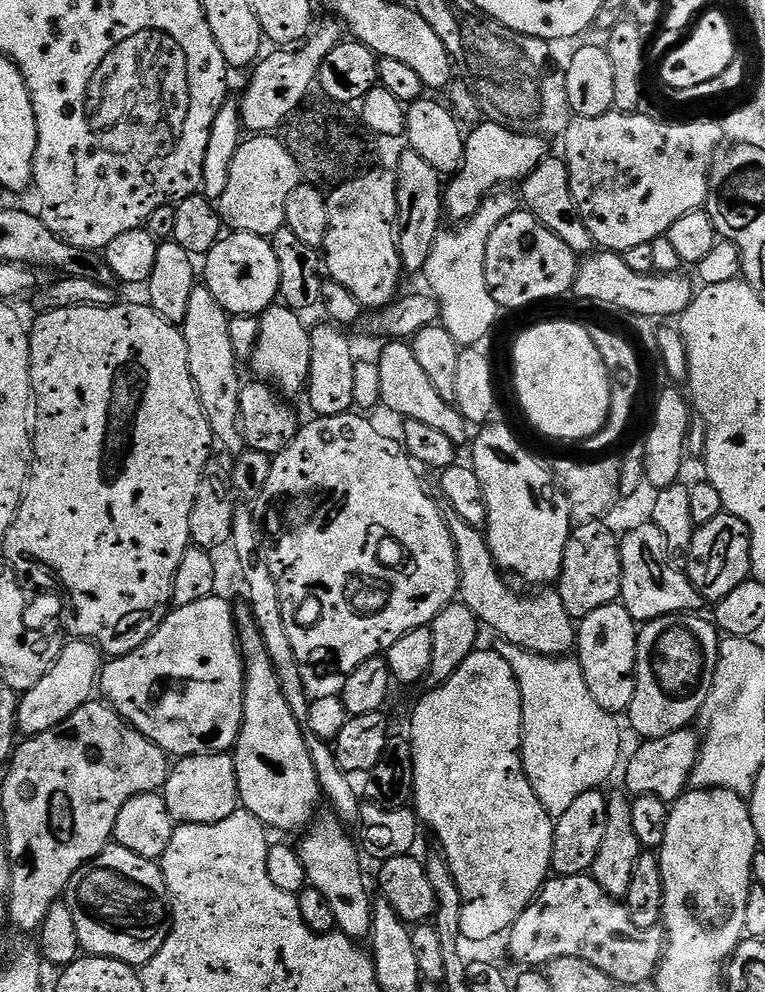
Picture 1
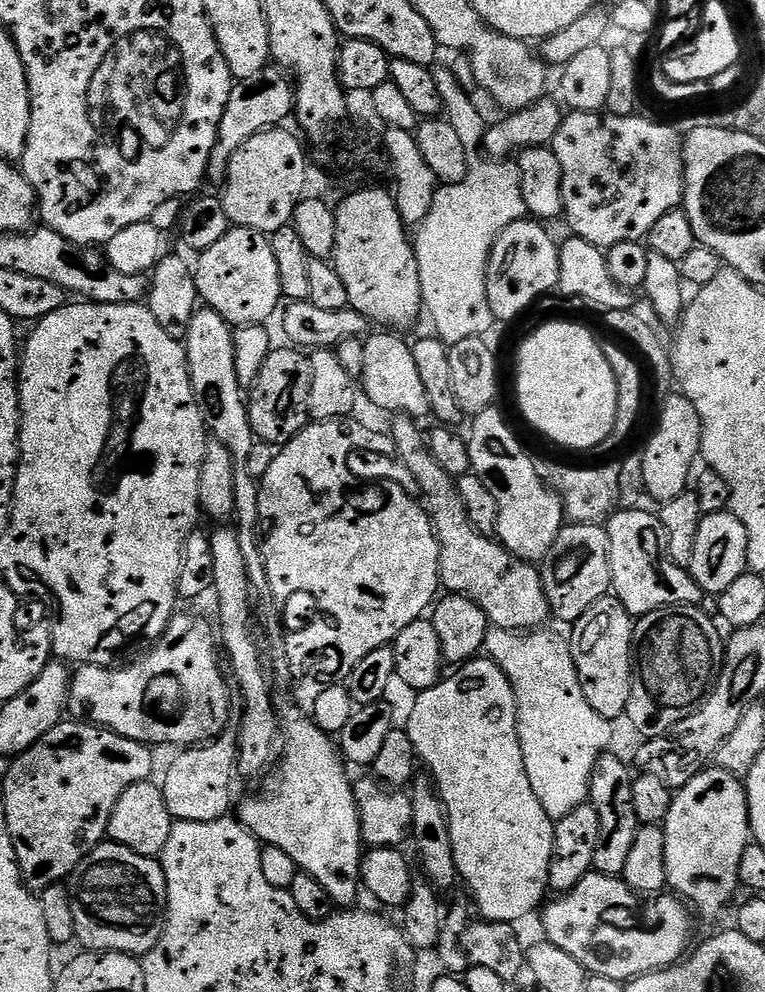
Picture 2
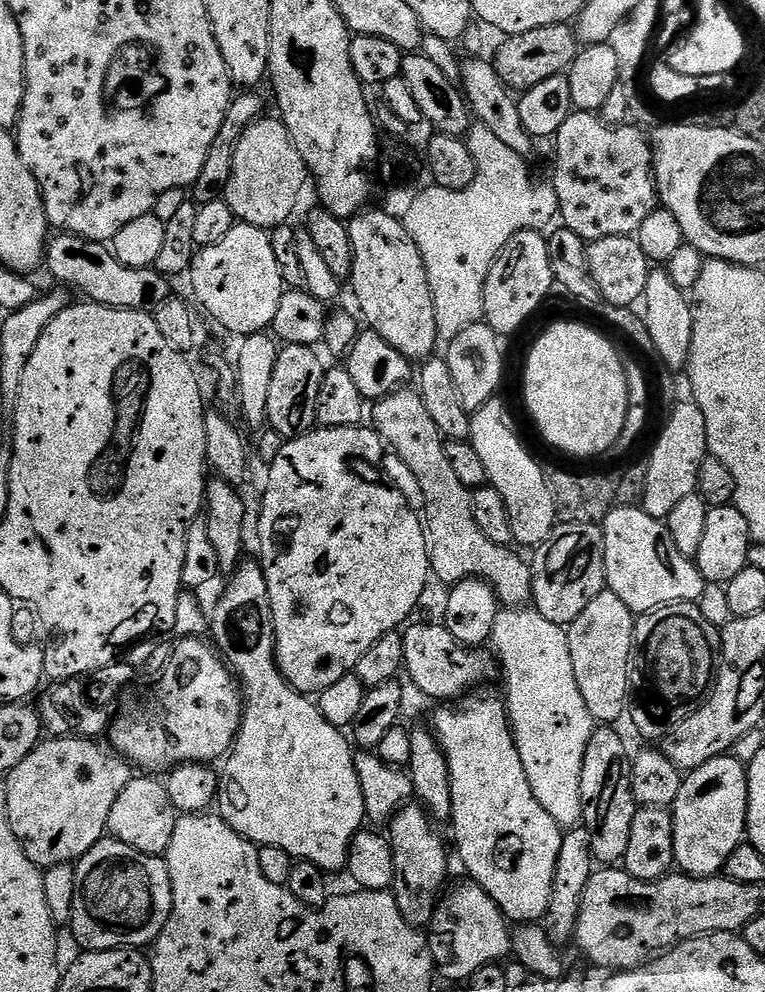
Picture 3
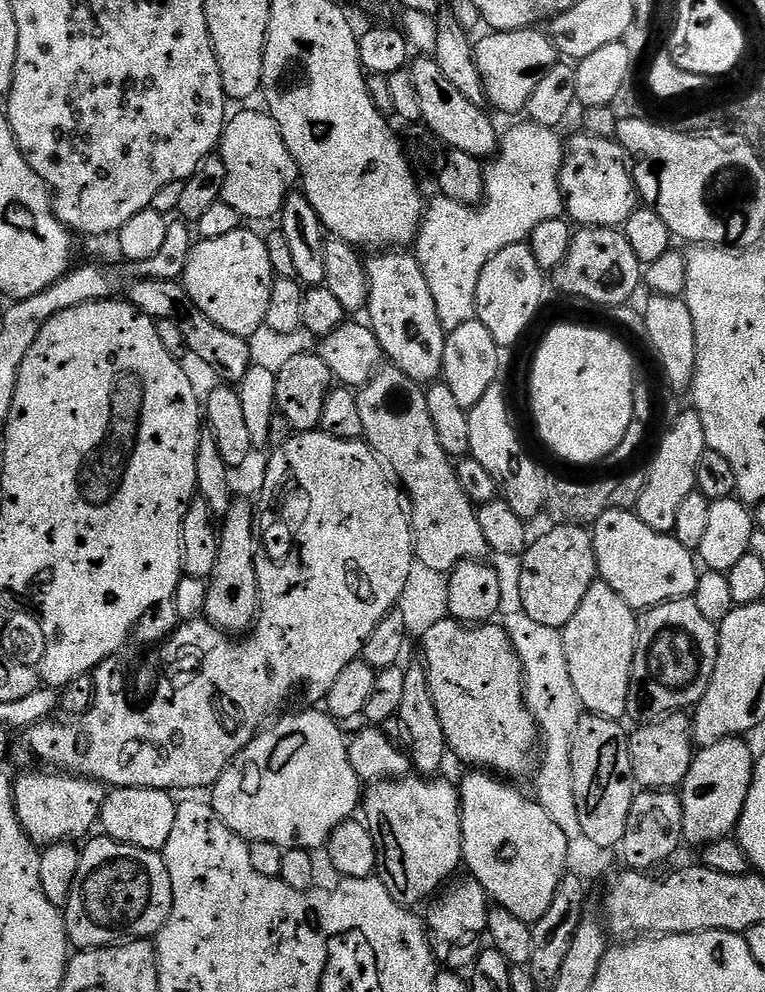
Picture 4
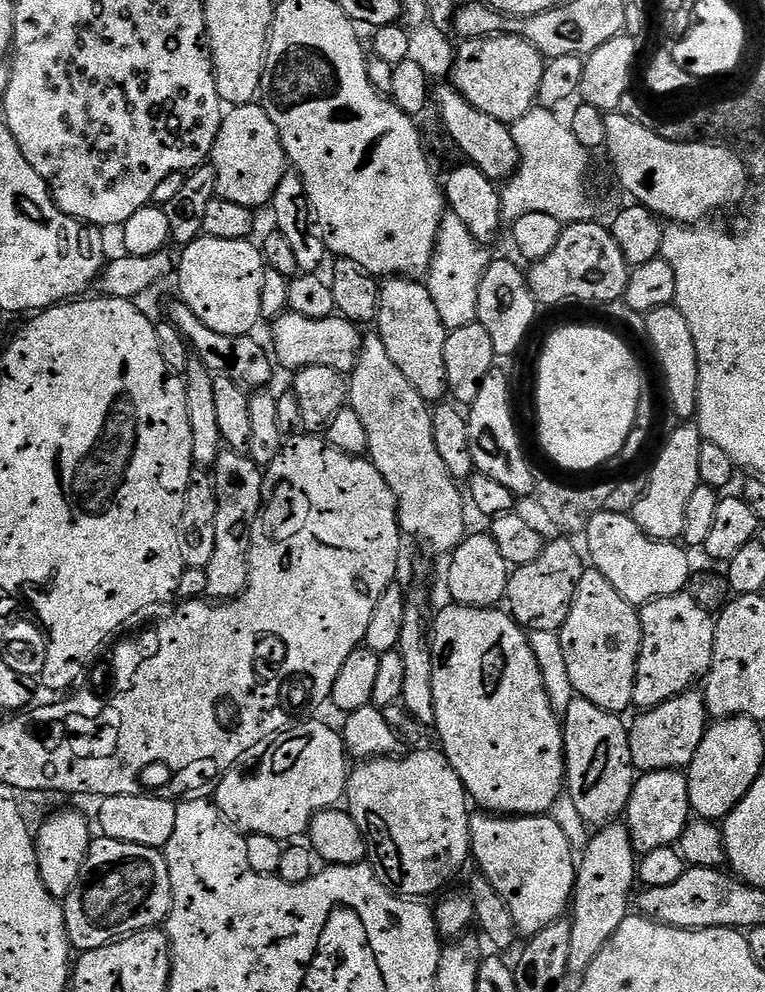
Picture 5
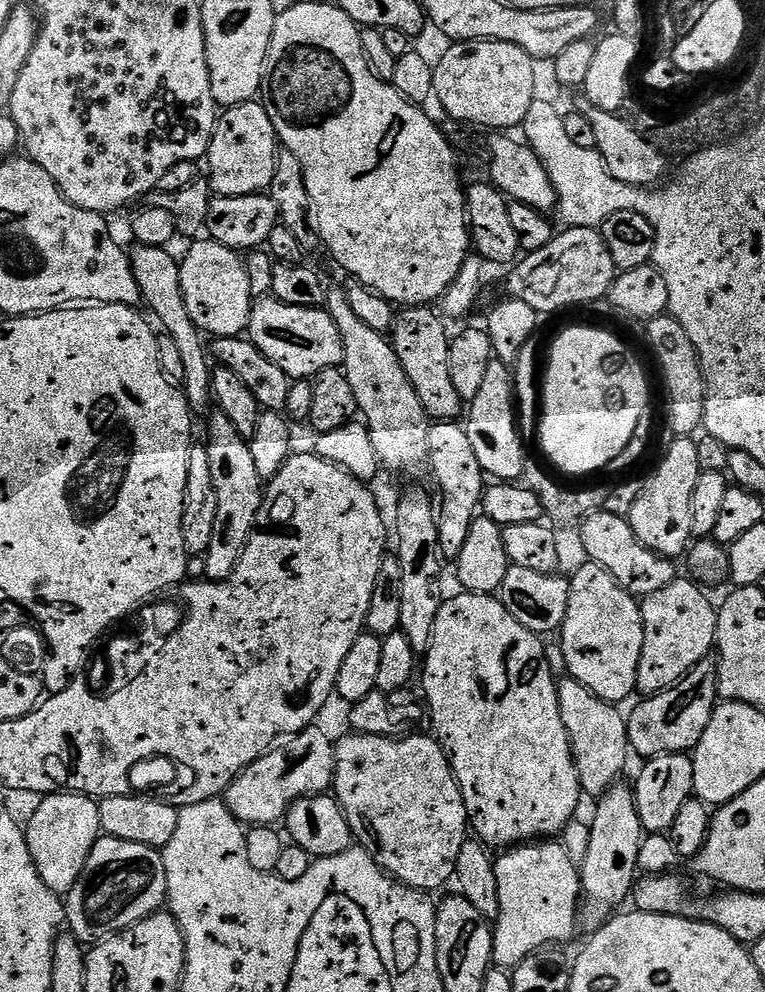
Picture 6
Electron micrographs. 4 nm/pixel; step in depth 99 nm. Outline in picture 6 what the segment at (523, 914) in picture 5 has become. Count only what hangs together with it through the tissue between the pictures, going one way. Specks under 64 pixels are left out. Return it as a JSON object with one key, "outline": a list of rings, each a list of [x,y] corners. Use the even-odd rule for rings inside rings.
{"outline":[[[525,842],[515,848],[501,851],[495,857],[496,874],[498,882],[498,902],[500,903],[500,912],[494,919],[494,931],[492,934],[492,958],[499,967],[505,970],[511,970],[517,964],[521,964],[523,960],[530,954],[547,949],[549,946],[560,946],[563,940],[568,940],[572,935],[578,932],[578,913],[580,911],[580,901],[582,899],[582,889],[580,887],[580,869],[570,858],[570,854],[566,854],[563,843],[560,842]]]}

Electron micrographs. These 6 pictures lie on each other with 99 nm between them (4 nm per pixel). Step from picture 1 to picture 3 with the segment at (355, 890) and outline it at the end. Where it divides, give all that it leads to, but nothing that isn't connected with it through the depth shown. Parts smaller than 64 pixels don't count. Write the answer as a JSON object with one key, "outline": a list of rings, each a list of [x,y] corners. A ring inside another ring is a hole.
{"outline":[[[241,559],[227,580],[220,601],[212,610],[210,608],[210,637],[215,651],[226,661],[242,689],[244,719],[223,761],[224,769],[218,772],[218,815],[251,844],[260,848],[278,846],[278,850],[286,850],[293,861],[310,862],[325,874],[343,873],[348,866],[350,842],[366,824],[353,745],[341,729],[326,722],[315,699],[288,685],[276,665],[276,628],[272,625],[266,574],[259,561]]]}

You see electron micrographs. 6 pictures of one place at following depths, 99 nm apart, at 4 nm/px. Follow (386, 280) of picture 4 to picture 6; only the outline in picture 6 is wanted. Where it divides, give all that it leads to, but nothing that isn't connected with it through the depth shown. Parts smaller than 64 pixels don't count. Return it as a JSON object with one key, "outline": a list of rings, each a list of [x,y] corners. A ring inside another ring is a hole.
{"outline":[[[428,306],[405,307],[392,325],[390,343],[398,354],[398,362],[402,362],[402,370],[406,370],[406,378],[410,378],[410,386],[414,386],[414,394],[418,394],[418,402],[422,402],[426,415],[436,422],[452,422],[457,419],[459,412],[461,415],[462,401],[450,378],[450,333],[443,324],[445,321],[441,313],[431,312],[432,310]]]}

